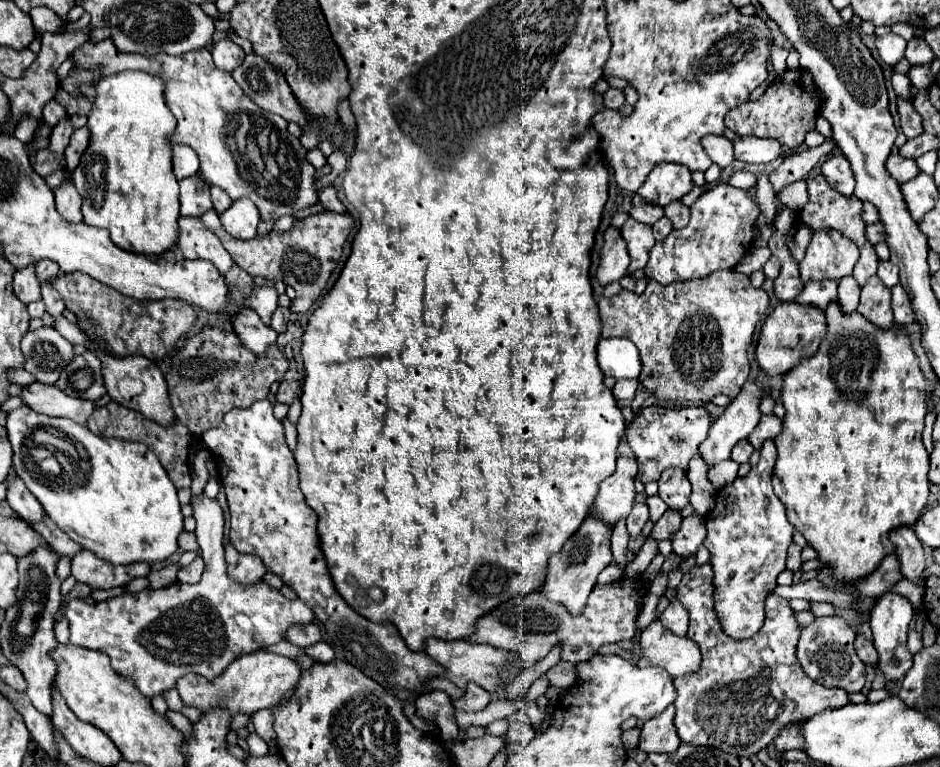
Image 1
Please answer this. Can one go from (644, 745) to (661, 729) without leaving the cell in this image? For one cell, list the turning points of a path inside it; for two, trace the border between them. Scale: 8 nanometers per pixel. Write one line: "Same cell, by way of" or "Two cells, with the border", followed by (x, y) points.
Same cell, by way of (653, 739)

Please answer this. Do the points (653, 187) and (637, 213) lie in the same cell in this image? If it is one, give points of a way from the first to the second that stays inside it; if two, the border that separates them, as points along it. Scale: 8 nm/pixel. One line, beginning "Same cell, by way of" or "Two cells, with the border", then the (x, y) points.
Two cells, with the border (644, 202), (654, 203), (656, 206), (664, 207)

